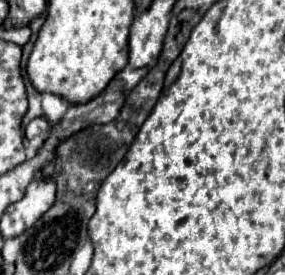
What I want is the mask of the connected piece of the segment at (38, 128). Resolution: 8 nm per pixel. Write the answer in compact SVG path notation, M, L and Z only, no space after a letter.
M35 118L35 120L31 120L29 122L29 126L25 128L25 136L31 140L31 138L35 138L35 136L39 136L39 134L43 134L43 132L47 132L51 126L49 126L49 122L47 122L47 118Z

